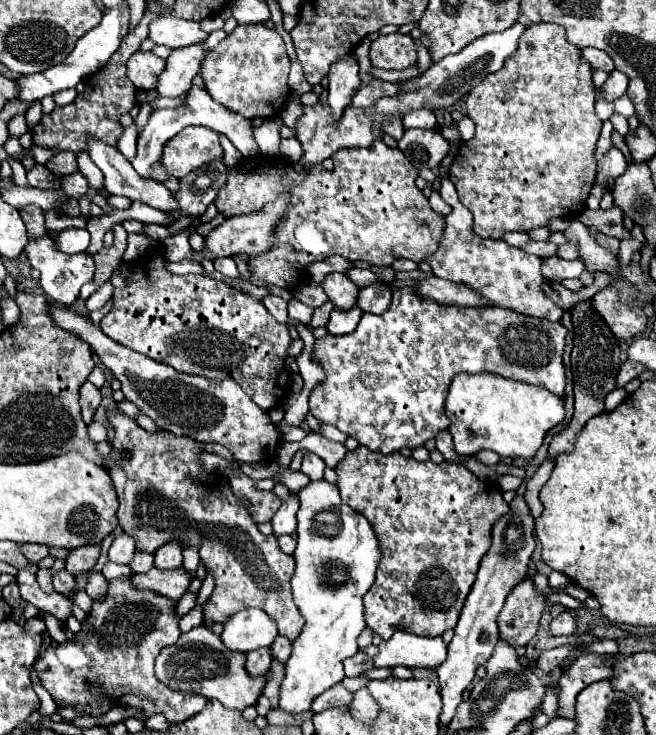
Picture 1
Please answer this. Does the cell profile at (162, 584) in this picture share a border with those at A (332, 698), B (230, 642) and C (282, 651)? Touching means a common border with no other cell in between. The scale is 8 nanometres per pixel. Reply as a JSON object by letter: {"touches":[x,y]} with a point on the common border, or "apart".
{"A":"apart","B":"apart","C":"apart"}

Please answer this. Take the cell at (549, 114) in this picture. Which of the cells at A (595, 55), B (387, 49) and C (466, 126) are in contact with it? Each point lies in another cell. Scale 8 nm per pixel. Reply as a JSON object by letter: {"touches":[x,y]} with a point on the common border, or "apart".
{"A":{"touches":[584,60]},"B":"apart","C":{"touches":[475,128]}}

